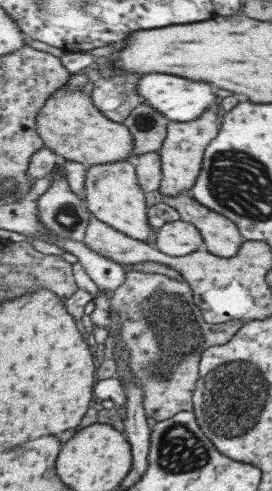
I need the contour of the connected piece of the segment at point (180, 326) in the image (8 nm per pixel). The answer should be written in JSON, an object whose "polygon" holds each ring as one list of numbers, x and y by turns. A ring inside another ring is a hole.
{"polygon":[[128,273,126,282,115,291,111,312,117,313,121,306,137,306,139,312,157,314,155,324,153,316,139,316,139,360,131,360,131,375,137,384,144,385,148,416,161,422,177,412,191,411,200,354,206,348,227,343,243,322,205,324,203,314,193,304,189,285,158,273]]}

